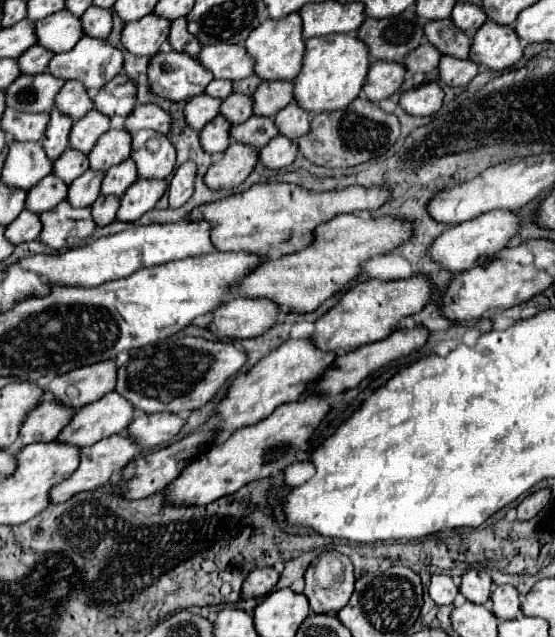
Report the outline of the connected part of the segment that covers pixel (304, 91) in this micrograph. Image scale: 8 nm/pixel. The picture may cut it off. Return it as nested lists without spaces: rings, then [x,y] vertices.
[[[353,34],[309,38],[305,42],[301,72],[293,80],[295,102],[311,114],[345,110],[359,96],[367,70],[367,46],[363,46],[363,42],[359,42],[359,38],[355,38]]]

